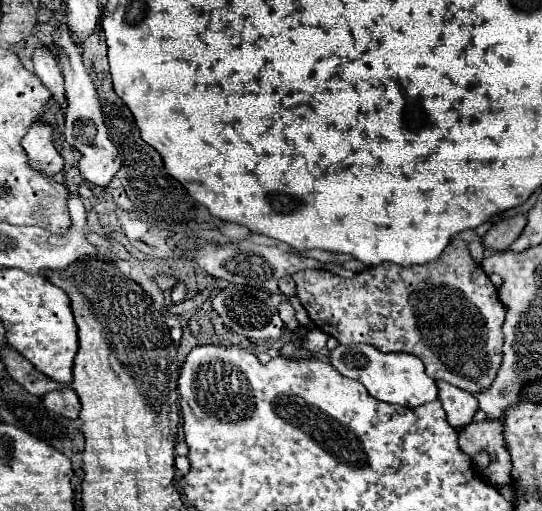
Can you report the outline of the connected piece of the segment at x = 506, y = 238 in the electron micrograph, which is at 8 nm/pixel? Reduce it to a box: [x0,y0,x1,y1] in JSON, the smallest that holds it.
[482,214,526,252]

